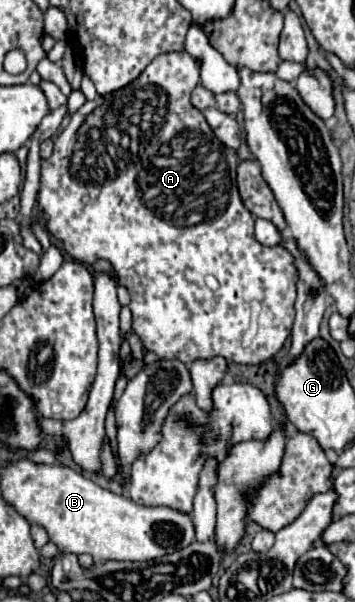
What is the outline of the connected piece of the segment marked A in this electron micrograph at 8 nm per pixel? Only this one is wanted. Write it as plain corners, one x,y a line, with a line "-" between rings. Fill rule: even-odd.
186,51
164,53
164,55
158,55
132,83
128,83
128,87
122,87
112,95
98,95
96,99
86,101
72,115
68,127
56,137
52,155
48,159
42,159
38,207
42,213
44,229
50,231
64,245
66,253
72,259
82,261
86,265
96,263
96,259
106,259
112,263
114,273
118,275
118,283
126,285
132,297
130,301
132,331
140,337
142,345
148,351
156,353
160,359
180,359
186,365
190,365
194,359
210,359
214,355
222,355
226,361
234,361
234,363
256,365
272,359
282,349
286,337
292,331
298,273
294,267
294,257
282,245
266,247
254,239
254,217
242,205
238,187
236,187
238,155
234,149
228,149
212,135
212,129
206,123
202,111
192,107
190,103
190,93
198,85
198,81
200,81
198,63

